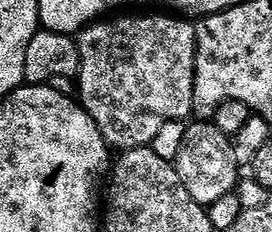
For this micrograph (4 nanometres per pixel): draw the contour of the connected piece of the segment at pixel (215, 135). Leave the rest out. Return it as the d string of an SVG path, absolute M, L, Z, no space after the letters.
M193 121L184 129L182 150L178 150L178 158L174 161L178 178L182 178L182 186L190 190L190 198L194 202L209 206L220 198L235 193L242 179L241 165L236 163L236 155L232 149L233 141L212 121Z

